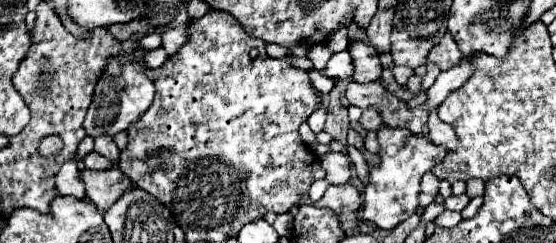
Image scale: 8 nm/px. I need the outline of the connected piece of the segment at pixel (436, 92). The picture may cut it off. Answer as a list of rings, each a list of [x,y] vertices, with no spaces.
[[[463,57],[461,63],[457,63],[455,67],[447,69],[447,71],[443,71],[443,73],[437,77],[435,85],[429,89],[429,97],[427,97],[425,105],[427,105],[429,109],[437,107],[441,101],[445,101],[445,97],[447,97],[453,89],[459,89],[459,87],[471,77],[471,73],[473,73],[473,65],[471,65],[471,61],[469,61],[467,57]]]

